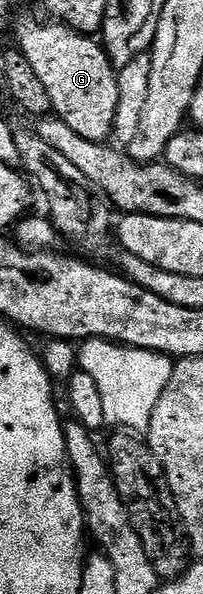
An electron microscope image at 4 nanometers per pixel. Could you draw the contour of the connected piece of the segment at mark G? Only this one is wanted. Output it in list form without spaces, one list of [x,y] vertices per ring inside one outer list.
[[[33,16],[23,17],[17,24],[16,47],[25,55],[27,62],[31,62],[39,82],[43,82],[43,90],[47,90],[47,98],[51,98],[51,109],[56,119],[67,122],[67,126],[71,126],[71,130],[75,130],[75,134],[83,138],[98,142],[108,141],[108,136],[112,134],[113,128],[115,132],[115,125],[119,120],[117,108],[119,112],[122,107],[117,72],[109,60],[109,55],[92,35],[80,34],[59,22],[45,20],[36,20]]]

